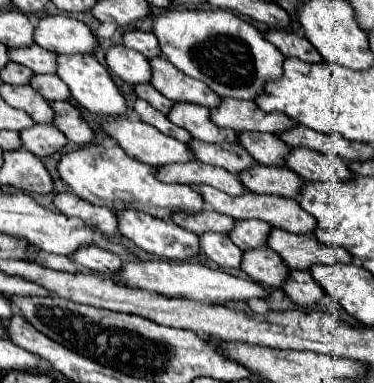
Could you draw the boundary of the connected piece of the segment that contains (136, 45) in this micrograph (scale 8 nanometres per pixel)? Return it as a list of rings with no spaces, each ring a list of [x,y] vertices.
[[[130,30],[130,32],[126,32],[124,34],[124,46],[132,48],[132,50],[136,50],[140,54],[144,54],[146,58],[162,56],[156,36],[148,34],[148,32],[142,32],[142,30]]]

